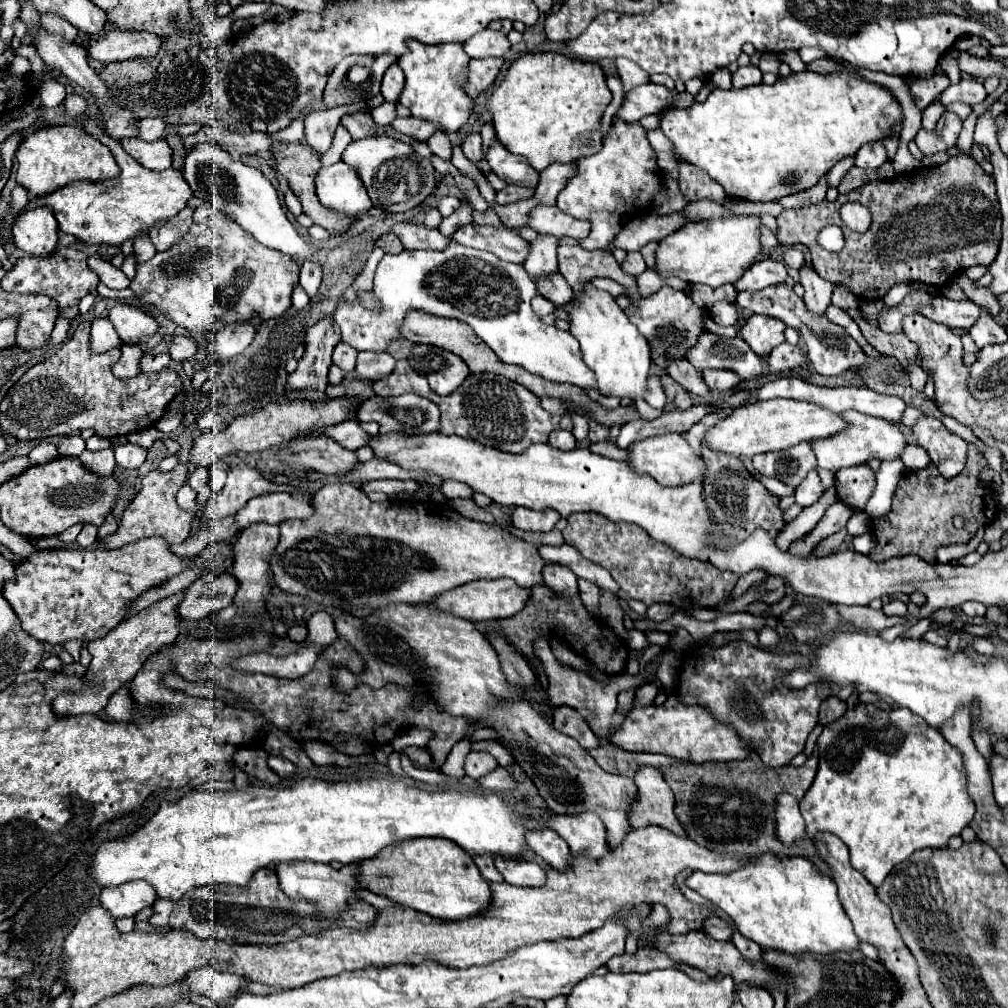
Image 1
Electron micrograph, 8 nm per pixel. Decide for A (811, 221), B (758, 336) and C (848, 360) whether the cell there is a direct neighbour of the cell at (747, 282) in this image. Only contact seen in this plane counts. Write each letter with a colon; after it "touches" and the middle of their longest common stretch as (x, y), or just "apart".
A: apart
B: apart
C: touches (761, 288)

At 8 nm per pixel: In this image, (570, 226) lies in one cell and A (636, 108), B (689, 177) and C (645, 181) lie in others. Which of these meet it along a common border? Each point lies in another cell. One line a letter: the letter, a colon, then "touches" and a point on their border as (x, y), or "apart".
A: apart
B: apart
C: touches (577, 217)

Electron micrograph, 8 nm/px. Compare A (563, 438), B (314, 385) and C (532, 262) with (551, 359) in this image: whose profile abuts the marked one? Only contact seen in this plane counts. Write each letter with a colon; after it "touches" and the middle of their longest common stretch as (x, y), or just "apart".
A: apart
B: touches (336, 327)
C: touches (527, 272)

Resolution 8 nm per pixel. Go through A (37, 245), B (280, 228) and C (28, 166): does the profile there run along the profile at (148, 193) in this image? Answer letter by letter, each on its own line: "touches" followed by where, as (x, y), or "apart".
A: touches (51, 211)
B: touches (187, 182)
C: touches (88, 179)

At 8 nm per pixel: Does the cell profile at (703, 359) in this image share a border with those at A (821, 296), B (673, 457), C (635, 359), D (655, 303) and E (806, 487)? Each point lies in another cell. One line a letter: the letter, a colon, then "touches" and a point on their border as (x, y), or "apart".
A: apart
B: apart
C: apart
D: touches (694, 345)
E: apart

